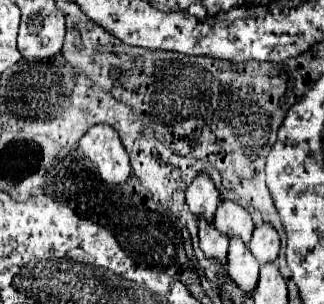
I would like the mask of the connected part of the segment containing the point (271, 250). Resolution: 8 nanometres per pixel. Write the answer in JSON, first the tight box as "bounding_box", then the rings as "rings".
{"bounding_box":[248,223,280,265],"rings":[[[262,223],[254,229],[252,241],[248,245],[250,253],[256,257],[256,261],[260,265],[264,263],[272,263],[278,259],[278,251],[280,251],[280,239],[276,229],[270,223]]]}

